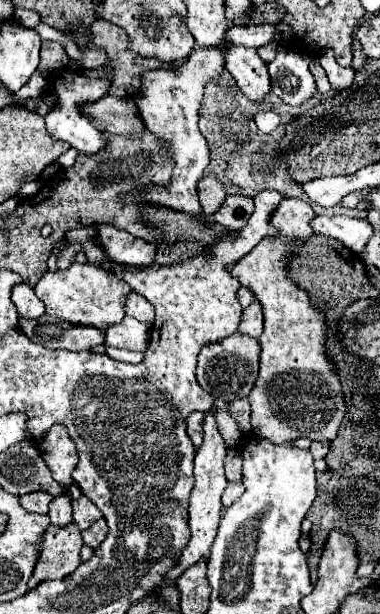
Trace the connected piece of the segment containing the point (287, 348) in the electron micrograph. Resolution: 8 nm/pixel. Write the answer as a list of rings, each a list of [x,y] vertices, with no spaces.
[[[284,197],[270,221],[278,233],[260,241],[232,267],[232,275],[240,279],[240,285],[254,291],[264,309],[264,333],[258,337],[262,345],[260,373],[248,401],[252,407],[252,431],[262,439],[270,439],[270,443],[286,443],[300,437],[332,441],[346,415],[338,369],[326,353],[326,317],[286,277],[286,263],[294,255],[294,247],[300,247],[314,235],[310,227],[314,217],[310,203]]]

